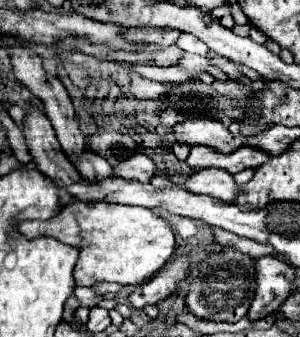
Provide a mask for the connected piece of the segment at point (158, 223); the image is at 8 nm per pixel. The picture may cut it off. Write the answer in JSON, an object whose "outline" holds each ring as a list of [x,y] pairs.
{"outline":[[[74,199],[72,203],[64,205],[64,209],[56,217],[52,217],[48,221],[22,221],[20,233],[24,233],[28,239],[48,235],[62,243],[76,245],[80,249],[80,259],[76,263],[74,279],[76,279],[76,285],[84,285],[84,287],[90,287],[96,281],[110,281],[110,283],[118,283],[122,287],[142,285],[146,281],[150,281],[150,277],[154,277],[174,255],[174,233],[164,217],[156,215],[154,209],[148,209],[148,207],[118,205],[118,203],[110,203],[106,199],[102,199],[102,201]]]}

